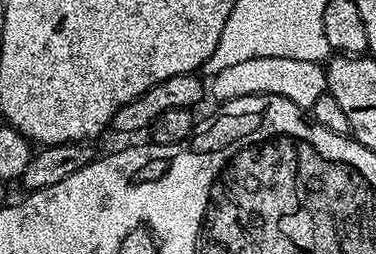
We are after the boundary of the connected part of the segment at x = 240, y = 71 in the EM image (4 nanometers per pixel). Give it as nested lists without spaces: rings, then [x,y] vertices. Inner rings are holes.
[[[259,57],[244,60],[225,71],[211,77],[208,90],[210,96],[223,104],[248,95],[278,95],[296,103],[303,110],[311,109],[319,96],[327,93],[327,71],[321,63],[306,60],[279,59],[278,57]]]

